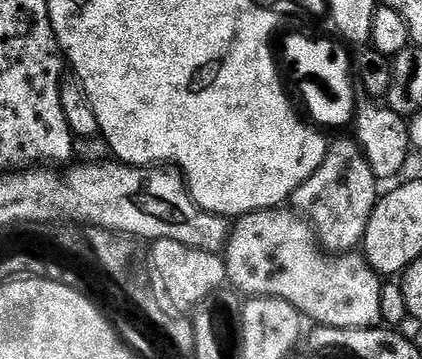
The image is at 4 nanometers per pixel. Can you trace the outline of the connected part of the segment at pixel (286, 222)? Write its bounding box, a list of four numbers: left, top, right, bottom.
[222,209,381,330]

